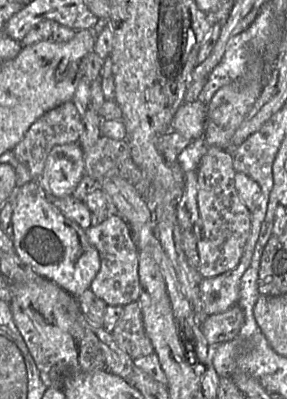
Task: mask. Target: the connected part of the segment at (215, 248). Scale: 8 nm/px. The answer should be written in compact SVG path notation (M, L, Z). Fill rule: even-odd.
M208 146L197 168L199 216L192 228L199 254L197 270L204 278L221 275L236 267L250 234L251 211L236 190L236 173L231 149Z

